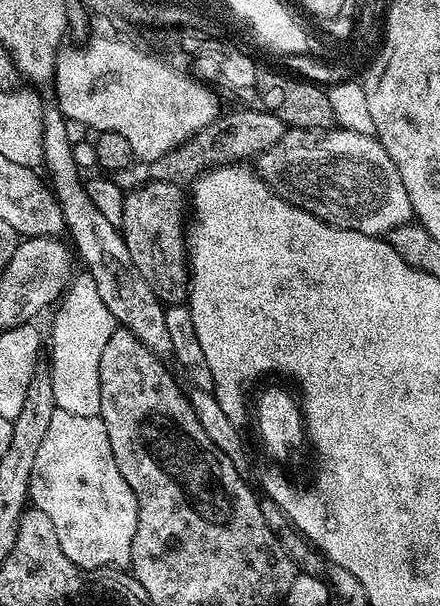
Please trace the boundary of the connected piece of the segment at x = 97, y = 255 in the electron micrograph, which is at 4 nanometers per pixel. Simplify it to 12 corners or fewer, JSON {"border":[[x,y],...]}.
{"border":[[44,109],[43,168],[68,239],[118,325],[172,357],[166,305],[88,200],[70,125]]}

